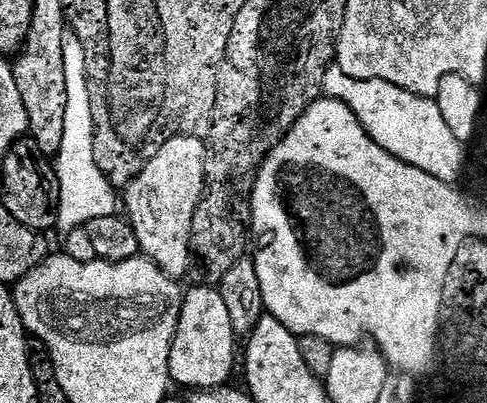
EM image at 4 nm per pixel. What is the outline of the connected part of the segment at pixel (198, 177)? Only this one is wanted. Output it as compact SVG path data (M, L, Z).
M169 138L167 144L163 144L163 148L155 152L151 161L123 190L123 210L129 223L135 228L141 254L151 259L159 268L163 268L163 272L178 280L184 279L184 274L191 270L189 241L195 220L195 208L205 187L205 147L206 143L199 138Z

